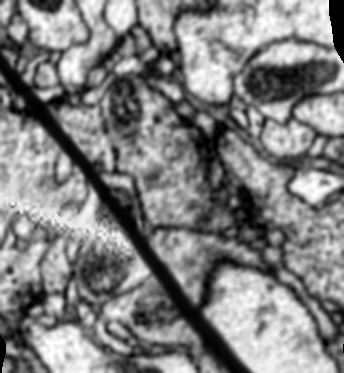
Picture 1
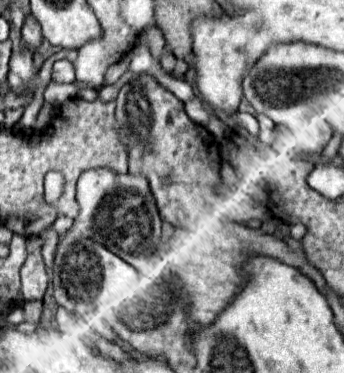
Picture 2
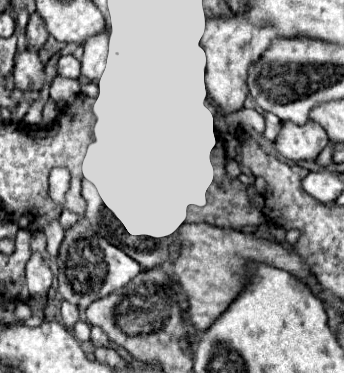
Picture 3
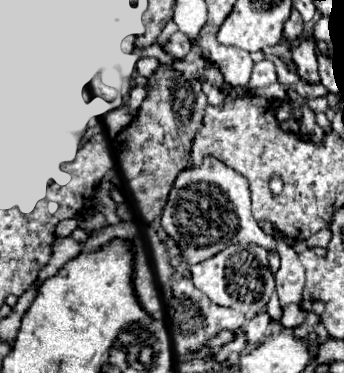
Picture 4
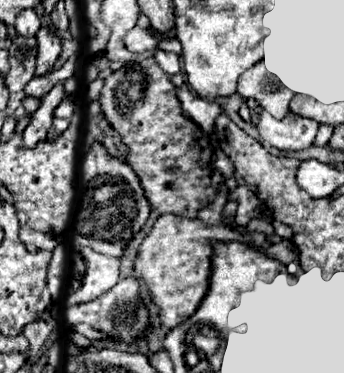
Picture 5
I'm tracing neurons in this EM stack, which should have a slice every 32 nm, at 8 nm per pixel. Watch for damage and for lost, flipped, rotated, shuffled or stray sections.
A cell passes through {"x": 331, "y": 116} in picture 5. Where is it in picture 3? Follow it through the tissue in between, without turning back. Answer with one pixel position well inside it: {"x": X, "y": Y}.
{"x": 343, "y": 123}

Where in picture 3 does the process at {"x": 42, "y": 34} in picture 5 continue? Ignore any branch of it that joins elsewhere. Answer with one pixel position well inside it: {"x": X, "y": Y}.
{"x": 29, "y": 74}

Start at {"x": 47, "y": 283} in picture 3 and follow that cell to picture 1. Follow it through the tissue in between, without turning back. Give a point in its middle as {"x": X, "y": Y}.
{"x": 56, "y": 271}

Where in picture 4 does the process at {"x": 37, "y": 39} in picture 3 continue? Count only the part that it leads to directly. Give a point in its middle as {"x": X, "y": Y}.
{"x": 292, "y": 29}

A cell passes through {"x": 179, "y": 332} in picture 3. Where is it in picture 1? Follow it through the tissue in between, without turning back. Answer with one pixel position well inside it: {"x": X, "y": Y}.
{"x": 162, "y": 309}

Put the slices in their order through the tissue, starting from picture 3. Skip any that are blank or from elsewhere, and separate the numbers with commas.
3, 2, 1, 4, 5

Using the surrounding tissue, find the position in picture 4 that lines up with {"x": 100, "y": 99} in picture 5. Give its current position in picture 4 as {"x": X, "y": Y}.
{"x": 206, "y": 104}

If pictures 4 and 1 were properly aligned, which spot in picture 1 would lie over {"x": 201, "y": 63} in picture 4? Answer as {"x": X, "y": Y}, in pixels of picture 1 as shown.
{"x": 106, "y": 64}

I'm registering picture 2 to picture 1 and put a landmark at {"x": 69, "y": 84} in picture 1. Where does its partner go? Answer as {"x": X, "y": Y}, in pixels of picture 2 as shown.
{"x": 85, "y": 81}

